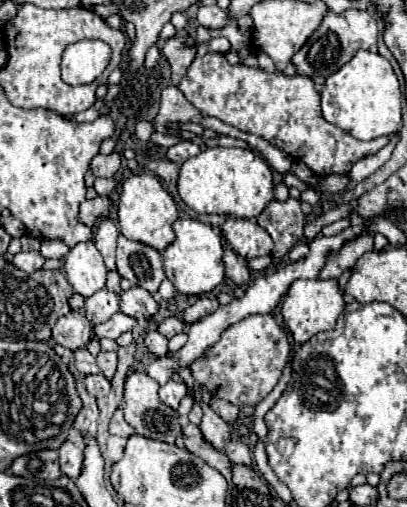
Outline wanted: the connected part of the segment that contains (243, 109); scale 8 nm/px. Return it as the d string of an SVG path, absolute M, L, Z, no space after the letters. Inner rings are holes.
M205 53L193 59L179 89L203 117L217 117L235 129L267 139L293 159L303 161L319 177L331 173L347 175L357 161L375 155L389 143L389 137L359 141L327 123L321 117L319 93L307 75L297 73L289 77L285 73L267 73L261 67L231 65L221 53Z

